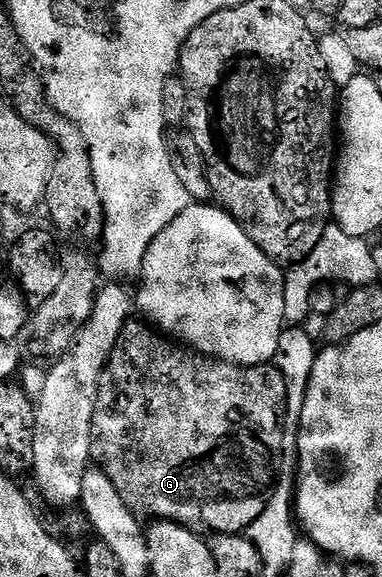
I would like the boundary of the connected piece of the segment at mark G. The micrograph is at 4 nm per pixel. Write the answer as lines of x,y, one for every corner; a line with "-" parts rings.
131,321
120,333
118,344
106,362
106,370
98,386
98,400
92,417
92,459
116,485
116,493
124,497
124,505
142,521
179,523
195,533
210,535
240,535
249,532
250,526
268,509
269,502
278,492
281,482
296,479
298,466
298,436
300,434
300,407
290,396
292,384
278,365
238,367
223,359
211,359
197,351
179,345
173,338
155,329
149,322

